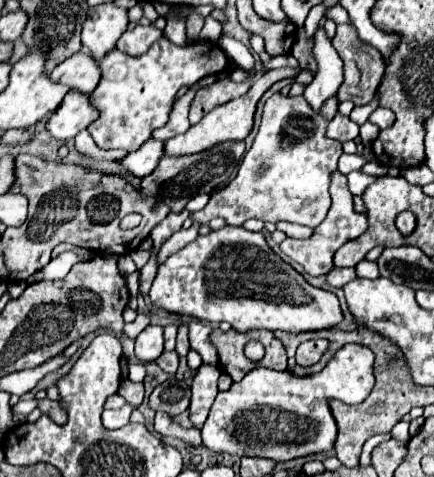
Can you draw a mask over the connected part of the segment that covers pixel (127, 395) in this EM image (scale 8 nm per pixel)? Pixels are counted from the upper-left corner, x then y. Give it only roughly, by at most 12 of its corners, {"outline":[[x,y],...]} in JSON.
{"outline":[[128,378],[120,380],[118,394],[134,408],[142,404],[144,386]]}

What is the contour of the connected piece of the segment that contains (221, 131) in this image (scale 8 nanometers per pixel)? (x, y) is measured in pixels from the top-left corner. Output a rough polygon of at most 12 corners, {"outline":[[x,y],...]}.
{"outline":[[300,68],[268,70],[244,96],[216,106],[166,142],[168,156],[244,140],[258,100]]}

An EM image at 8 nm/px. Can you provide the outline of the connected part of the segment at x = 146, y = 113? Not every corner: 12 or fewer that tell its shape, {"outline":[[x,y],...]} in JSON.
{"outline":[[160,38],[100,60],[88,126],[98,148],[138,150],[176,92],[204,74],[249,76],[218,42]]}

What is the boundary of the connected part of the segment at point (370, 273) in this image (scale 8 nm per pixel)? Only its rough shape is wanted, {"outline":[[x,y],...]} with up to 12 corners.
{"outline":[[362,260],[356,274],[362,278],[378,278],[378,266]]}

